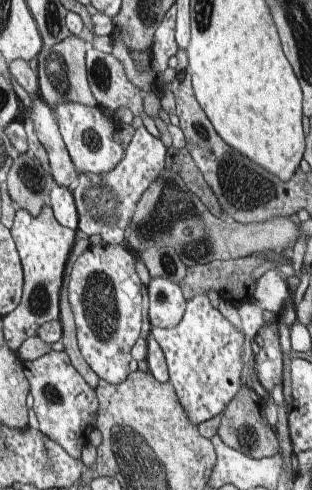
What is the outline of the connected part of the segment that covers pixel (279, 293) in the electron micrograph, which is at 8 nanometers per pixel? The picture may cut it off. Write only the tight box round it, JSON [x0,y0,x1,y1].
[252,271,290,315]

